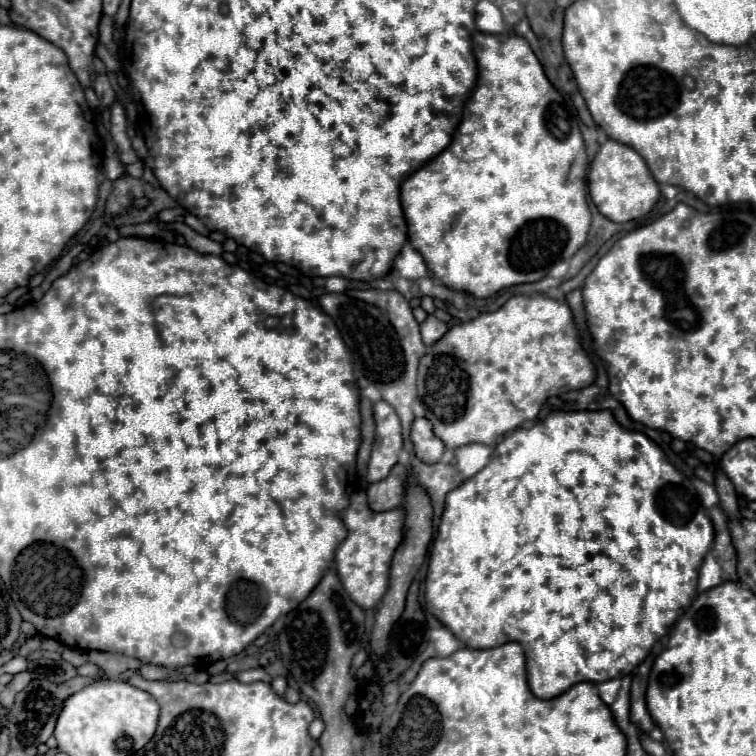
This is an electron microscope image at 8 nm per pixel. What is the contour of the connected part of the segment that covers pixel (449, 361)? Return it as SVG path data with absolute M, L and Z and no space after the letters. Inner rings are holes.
M514 295L510 297L500 309L492 311L492 313L480 313L476 319L472 321L466 321L466 323L458 323L454 327L448 329L448 333L438 339L434 345L430 345L426 349L426 355L420 359L420 369L418 369L418 397L422 399L424 407L426 407L426 419L432 421L434 425L434 435L440 437L444 441L446 447L462 447L462 445L468 445L468 443L486 443L486 445L496 445L498 437L502 437L504 433L520 427L526 419L534 419L542 407L542 403L548 399L548 395L554 391L554 389L582 389L586 385L592 385L596 379L596 369L592 365L592 359L588 357L588 353L584 351L582 343L580 343L580 333L578 333L578 327L574 323L574 315L568 307L566 301L556 301L548 295L532 295L532 297L526 297L526 295Z

